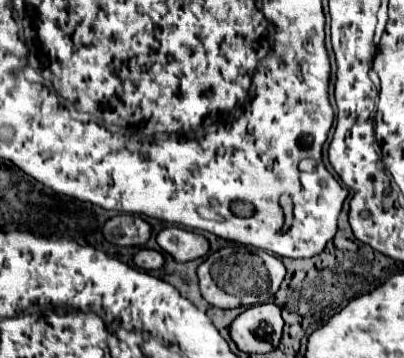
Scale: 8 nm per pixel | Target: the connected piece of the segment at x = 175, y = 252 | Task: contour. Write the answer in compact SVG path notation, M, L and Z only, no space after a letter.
M164 228L156 236L160 248L166 254L172 254L178 262L188 262L188 260L198 260L204 258L210 250L210 240L202 234L196 234L186 228Z

